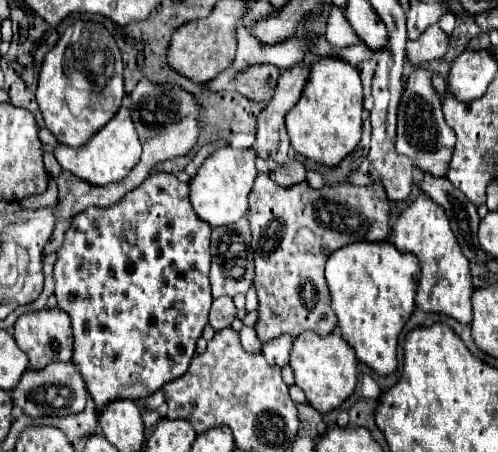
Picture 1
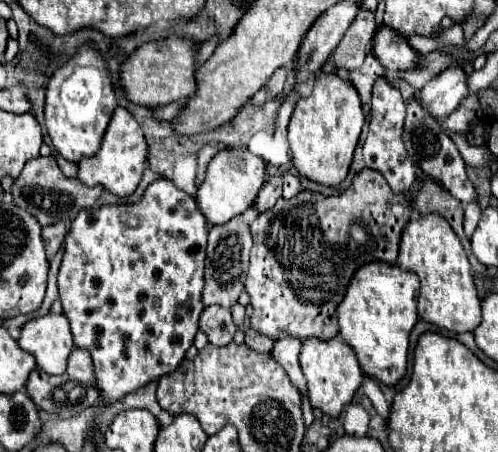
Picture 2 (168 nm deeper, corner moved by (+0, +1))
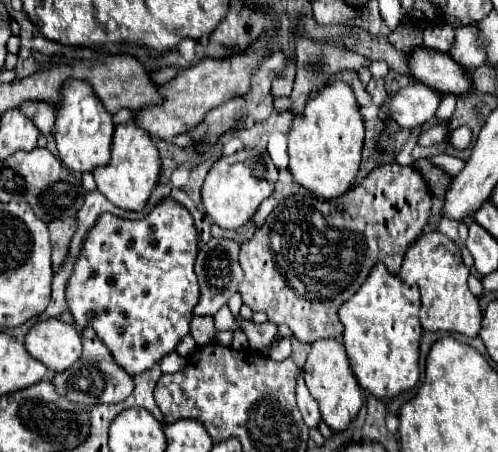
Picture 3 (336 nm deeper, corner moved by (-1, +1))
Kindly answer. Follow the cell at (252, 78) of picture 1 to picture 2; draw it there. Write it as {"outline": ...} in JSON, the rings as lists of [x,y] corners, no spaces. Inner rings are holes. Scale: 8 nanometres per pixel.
{"outline":[[[278,68],[278,70],[272,74],[272,78],[268,80],[268,84],[266,84],[262,90],[258,90],[258,94],[254,94],[254,100],[260,102],[260,104],[264,104],[264,102],[268,102],[268,100],[274,100],[276,96],[282,94],[284,82],[286,82],[286,70],[284,70],[284,68]]]}

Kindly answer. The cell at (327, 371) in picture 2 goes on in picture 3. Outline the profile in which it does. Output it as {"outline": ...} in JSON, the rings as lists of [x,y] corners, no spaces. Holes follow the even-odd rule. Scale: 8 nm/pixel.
{"outline":[[[317,340],[311,346],[311,352],[305,362],[305,382],[309,386],[311,396],[319,404],[321,418],[329,424],[329,428],[335,432],[345,430],[363,404],[363,390],[355,380],[349,356],[341,340]]]}

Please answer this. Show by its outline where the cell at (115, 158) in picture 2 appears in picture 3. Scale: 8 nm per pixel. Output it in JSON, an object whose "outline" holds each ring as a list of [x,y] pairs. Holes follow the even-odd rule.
{"outline":[[[117,124],[111,144],[111,160],[105,166],[97,166],[93,170],[93,176],[97,182],[97,190],[109,202],[113,202],[123,210],[139,212],[149,200],[153,186],[157,184],[159,170],[161,170],[161,160],[151,134],[139,128],[137,124]]]}

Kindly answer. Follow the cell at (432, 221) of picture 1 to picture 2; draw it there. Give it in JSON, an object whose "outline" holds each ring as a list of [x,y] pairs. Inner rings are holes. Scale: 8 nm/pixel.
{"outline":[[[426,214],[408,222],[400,240],[396,264],[402,270],[418,274],[420,278],[422,288],[418,296],[418,316],[424,322],[436,324],[456,334],[472,332],[480,324],[480,298],[476,296],[470,262],[458,236],[442,216]]]}

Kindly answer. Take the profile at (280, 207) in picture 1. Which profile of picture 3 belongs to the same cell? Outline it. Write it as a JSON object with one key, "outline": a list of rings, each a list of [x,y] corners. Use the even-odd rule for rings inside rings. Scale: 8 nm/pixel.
{"outline":[[[385,164],[385,166],[381,166],[381,168],[377,168],[377,170],[373,170],[357,188],[351,188],[345,196],[341,196],[339,200],[319,200],[319,198],[315,198],[315,196],[291,196],[291,198],[287,198],[287,200],[283,200],[281,204],[277,204],[275,208],[273,208],[273,212],[267,216],[267,220],[263,222],[263,226],[261,228],[257,228],[257,232],[253,234],[253,238],[251,240],[247,240],[247,242],[243,242],[241,244],[241,252],[239,252],[239,262],[241,262],[241,268],[243,268],[243,272],[245,272],[245,278],[243,278],[243,282],[241,282],[241,286],[239,286],[239,292],[241,292],[241,296],[243,296],[243,302],[253,310],[253,312],[263,312],[263,314],[267,314],[267,320],[269,322],[273,322],[273,324],[287,324],[289,328],[291,328],[291,332],[293,332],[293,336],[297,338],[297,340],[301,340],[303,344],[313,344],[315,340],[321,340],[321,338],[339,338],[341,336],[341,332],[343,332],[343,324],[339,322],[339,318],[337,318],[337,310],[341,308],[341,304],[343,302],[347,302],[357,290],[359,290],[359,286],[363,284],[363,280],[367,278],[367,274],[369,274],[369,270],[377,264],[377,262],[383,262],[385,266],[387,266],[387,270],[391,272],[391,274],[399,274],[399,268],[401,268],[401,260],[403,260],[403,254],[405,254],[405,250],[407,250],[407,246],[417,238],[417,236],[421,236],[421,232],[423,232],[423,228],[425,228],[425,224],[427,224],[427,218],[429,218],[429,210],[431,210],[431,194],[429,194],[429,188],[427,188],[427,184],[425,184],[425,180],[423,180],[423,176],[413,168],[413,166],[399,166],[399,164]],[[287,236],[305,236],[305,244],[301,246],[301,244],[289,244],[287,242]]]}

